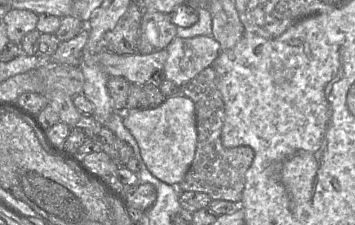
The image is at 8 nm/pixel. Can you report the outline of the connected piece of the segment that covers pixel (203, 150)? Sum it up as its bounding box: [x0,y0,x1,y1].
[177,66,254,203]

